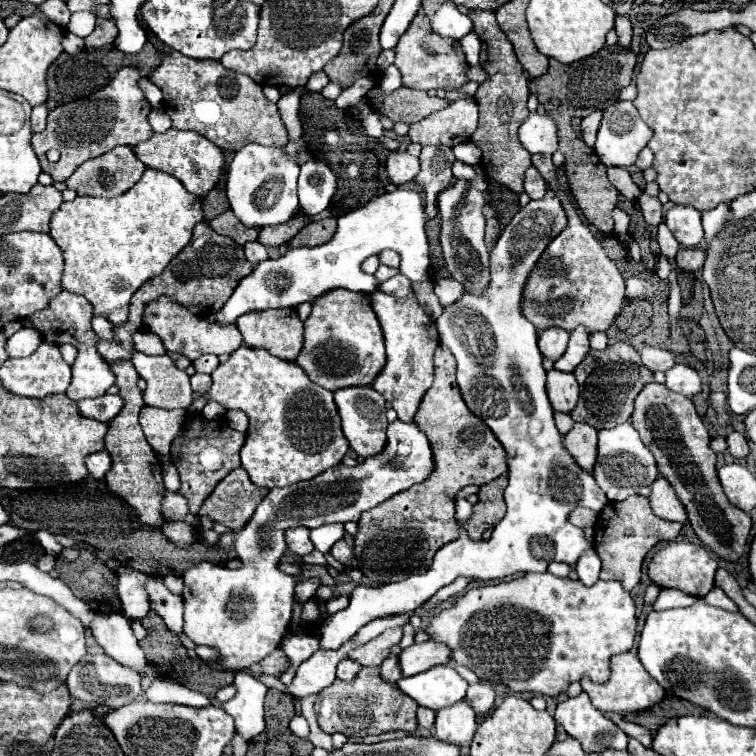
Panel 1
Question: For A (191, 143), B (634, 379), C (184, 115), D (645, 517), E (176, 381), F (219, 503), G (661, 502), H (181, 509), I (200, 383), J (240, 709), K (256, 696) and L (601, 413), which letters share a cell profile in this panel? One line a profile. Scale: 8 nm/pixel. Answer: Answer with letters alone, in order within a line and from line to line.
A
B L
C
D
E
F
G
H
I
J K

